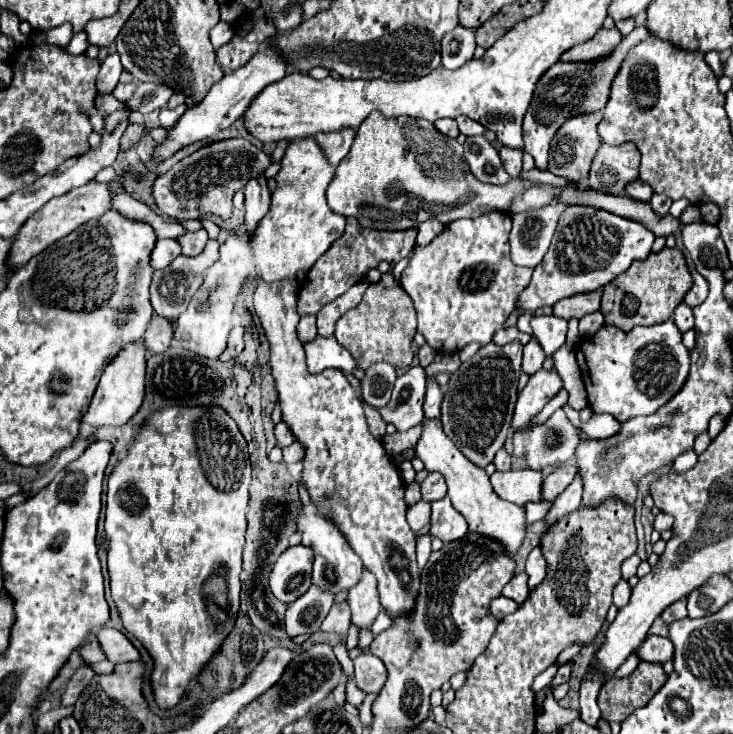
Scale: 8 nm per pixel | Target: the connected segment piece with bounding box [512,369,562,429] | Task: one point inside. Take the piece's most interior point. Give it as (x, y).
(543, 386)

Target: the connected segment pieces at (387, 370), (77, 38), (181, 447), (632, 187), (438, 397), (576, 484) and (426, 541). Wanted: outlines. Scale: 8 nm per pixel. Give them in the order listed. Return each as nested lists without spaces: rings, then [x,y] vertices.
[[[372,363],[364,369],[364,379],[360,381],[360,397],[372,407],[384,407],[390,399],[390,391],[396,381],[396,369],[390,363]]]
[[[80,31],[80,33],[76,33],[76,35],[72,37],[72,41],[70,41],[66,47],[62,47],[62,49],[64,49],[66,53],[70,53],[70,55],[80,55],[80,53],[86,51],[86,47],[88,47],[86,35],[84,35],[84,31]]]
[[[164,407],[156,411],[146,423],[144,431],[136,437],[134,447],[128,457],[122,459],[108,479],[108,499],[106,499],[106,539],[108,539],[108,573],[110,573],[110,593],[120,613],[122,625],[132,633],[150,653],[154,661],[154,671],[150,675],[150,685],[154,701],[160,709],[172,709],[184,697],[188,683],[200,675],[200,671],[212,661],[220,651],[224,639],[234,629],[238,607],[240,607],[240,571],[242,571],[242,547],[244,547],[244,523],[246,523],[246,505],[248,505],[248,485],[250,485],[250,457],[248,447],[238,431],[236,423],[220,407],[212,407],[212,425],[210,425],[210,407]]]
[[[640,179],[634,181],[634,183],[630,183],[630,185],[626,187],[626,195],[628,195],[630,199],[642,201],[642,203],[648,203],[650,197],[652,197],[652,193],[654,193],[652,187],[648,187],[648,183],[642,183]]]
[[[430,381],[424,401],[424,419],[440,419],[440,403],[442,403],[442,391],[436,381]]]
[[[576,473],[574,481],[566,489],[568,491],[558,495],[558,499],[554,501],[554,507],[546,515],[548,525],[552,525],[552,521],[556,521],[556,519],[560,519],[560,517],[564,517],[580,507],[580,503],[582,503],[582,477],[580,477],[580,473]]]
[[[424,535],[416,541],[416,559],[418,559],[418,567],[422,569],[430,557],[432,549],[430,549],[430,535]]]

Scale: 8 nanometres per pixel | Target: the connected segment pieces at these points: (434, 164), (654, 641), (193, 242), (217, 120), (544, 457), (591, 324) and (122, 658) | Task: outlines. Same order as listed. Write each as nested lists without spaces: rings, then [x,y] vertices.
[[[374,111],[364,119],[358,127],[350,153],[344,161],[336,167],[336,175],[326,189],[326,199],[332,211],[338,215],[352,215],[360,221],[362,227],[376,229],[376,231],[402,231],[420,225],[426,219],[438,219],[440,223],[448,225],[456,219],[464,217],[480,217],[490,211],[508,211],[510,201],[528,189],[528,181],[520,177],[512,179],[508,185],[488,185],[480,183],[468,169],[468,163],[462,153],[462,145],[456,139],[448,139],[440,135],[436,127],[426,119],[412,119],[412,117],[384,117],[382,113]]]
[[[648,635],[644,643],[636,649],[636,655],[640,661],[650,661],[650,663],[664,663],[672,659],[672,643],[666,637],[658,635]]]
[[[200,229],[200,231],[196,231],[196,233],[186,233],[186,235],[182,235],[182,237],[178,239],[178,243],[182,245],[182,253],[184,253],[186,257],[196,257],[196,255],[204,249],[206,241],[208,241],[208,235],[206,235],[204,229]]]
[[[266,47],[264,51],[256,53],[244,67],[238,67],[236,71],[226,73],[220,79],[220,83],[214,83],[212,89],[208,91],[208,95],[200,103],[194,103],[192,107],[186,109],[186,113],[180,117],[180,121],[168,129],[166,141],[156,145],[154,155],[152,155],[152,163],[162,163],[168,157],[172,157],[176,151],[184,149],[186,145],[196,143],[196,141],[204,141],[204,139],[212,137],[214,133],[230,127],[236,119],[240,119],[244,115],[252,97],[256,97],[268,83],[280,81],[284,75],[286,75],[286,65],[280,59],[280,53],[276,49]]]
[[[558,409],[544,425],[514,433],[514,455],[522,457],[530,469],[560,465],[572,459],[580,443],[580,429],[576,429]]]
[[[598,311],[592,313],[592,315],[584,315],[584,317],[580,319],[580,335],[582,335],[582,337],[590,337],[590,335],[594,335],[602,325],[604,325],[604,317],[602,317]]]
[[[104,627],[96,633],[96,637],[98,637],[98,643],[110,663],[126,663],[126,661],[140,659],[134,645],[118,629]]]

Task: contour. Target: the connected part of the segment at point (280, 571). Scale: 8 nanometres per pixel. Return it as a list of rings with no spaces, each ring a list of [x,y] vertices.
[[[288,547],[270,571],[270,591],[282,603],[292,603],[310,587],[312,551],[308,547]]]

